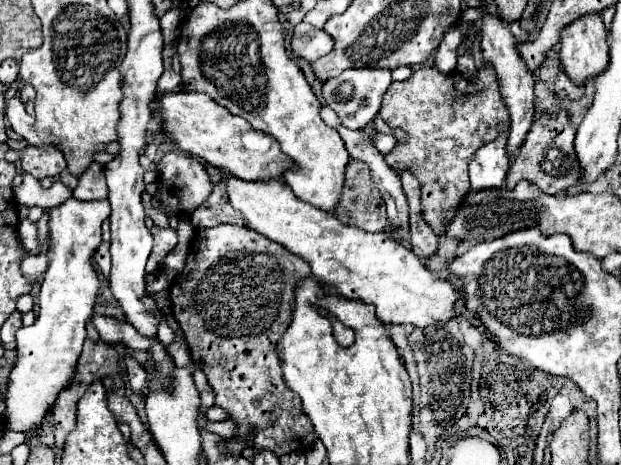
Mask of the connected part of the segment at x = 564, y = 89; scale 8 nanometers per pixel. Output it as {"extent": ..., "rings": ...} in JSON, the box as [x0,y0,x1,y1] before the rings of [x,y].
{"extent":[554,72,584,100],"rings":[[[560,72],[560,74],[556,76],[556,80],[554,80],[554,94],[556,94],[558,98],[568,96],[570,100],[578,100],[578,98],[584,96],[584,88],[578,88],[576,84],[572,84],[572,82],[566,78],[564,72]]]}

